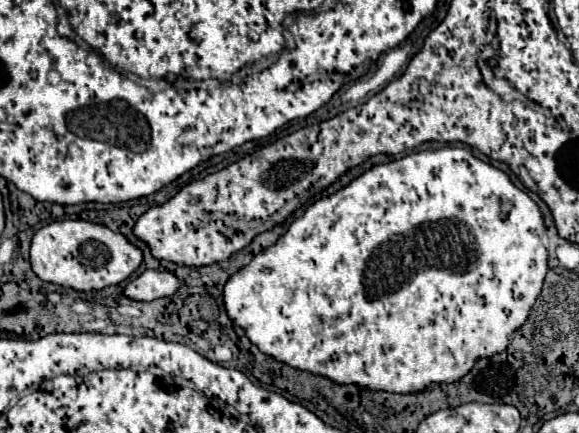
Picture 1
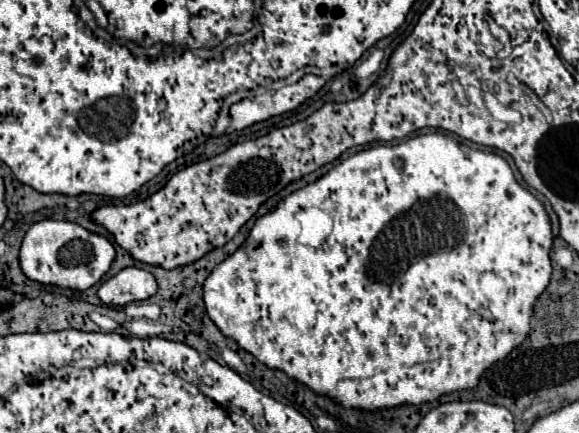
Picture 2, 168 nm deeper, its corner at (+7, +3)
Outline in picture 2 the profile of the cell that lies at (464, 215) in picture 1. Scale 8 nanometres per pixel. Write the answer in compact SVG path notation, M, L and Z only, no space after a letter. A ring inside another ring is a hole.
M426 133L398 145L378 145L364 149L332 167L318 181L282 199L278 209L256 221L244 245L208 275L204 281L204 303L206 313L226 337L232 337L242 349L250 351L264 365L280 369L292 379L308 385L314 393L328 395L344 407L358 407L368 411L404 403L420 405L436 401L438 397L452 391L476 387L480 375L492 363L504 359L528 337L534 301L546 289L552 275L548 255L550 247L552 229L544 205L530 191L516 183L510 165L500 155L466 147L442 133ZM308 207L322 209L334 221L332 233L318 247L306 247L298 243L300 225L296 221L296 213Z

